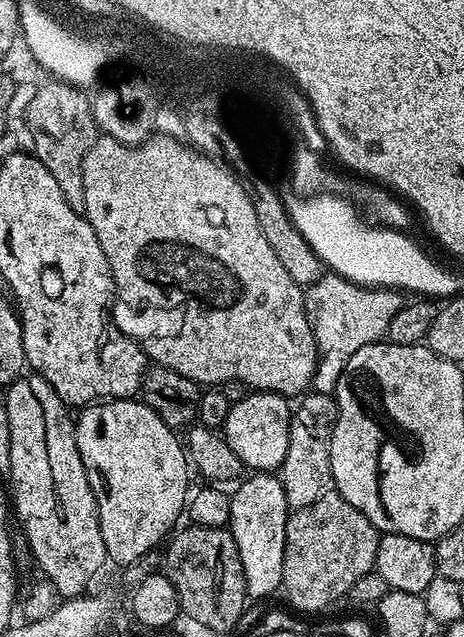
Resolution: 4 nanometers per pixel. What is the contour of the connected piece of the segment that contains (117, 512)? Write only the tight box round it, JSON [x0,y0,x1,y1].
[74,399,190,567]

